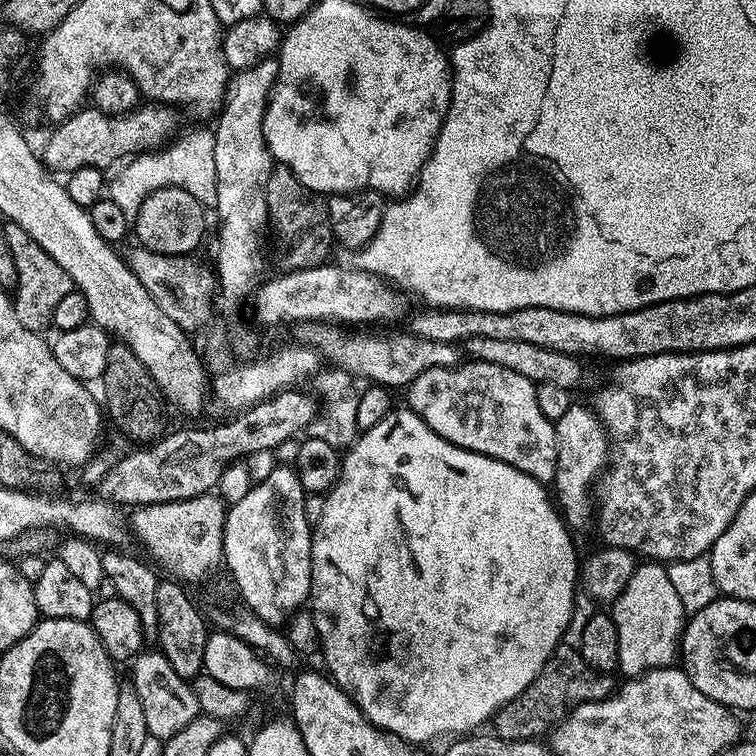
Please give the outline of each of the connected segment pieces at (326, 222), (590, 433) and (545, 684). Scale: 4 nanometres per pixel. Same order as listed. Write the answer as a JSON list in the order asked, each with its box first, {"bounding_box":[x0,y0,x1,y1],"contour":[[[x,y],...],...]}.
[{"bounding_box":[266,164,334,269],"contour":[[[276,164],[266,183],[266,206],[270,224],[276,227],[276,236],[288,253],[284,260],[289,269],[315,268],[327,261],[328,251],[334,248],[327,199],[321,193],[307,188],[284,164]]]},{"bounding_box":[554,402,610,530],"contour":[[[574,402],[566,410],[566,414],[562,414],[562,418],[555,421],[557,470],[554,479],[554,500],[560,515],[564,517],[564,523],[572,530],[586,527],[591,520],[593,523],[594,496],[592,500],[588,491],[595,480],[597,483],[598,477],[605,471],[610,460],[610,437],[599,415],[589,408],[583,408],[580,402]]]},{"bounding_box":[494,647,614,740],"contour":[[[575,647],[555,648],[552,657],[542,666],[534,682],[530,682],[530,686],[526,686],[526,690],[522,690],[518,698],[500,707],[494,717],[495,735],[501,736],[504,740],[535,740],[547,737],[564,719],[566,715],[564,704],[575,706],[595,700],[605,700],[614,691],[612,679],[609,673],[599,672],[590,667]]]}]

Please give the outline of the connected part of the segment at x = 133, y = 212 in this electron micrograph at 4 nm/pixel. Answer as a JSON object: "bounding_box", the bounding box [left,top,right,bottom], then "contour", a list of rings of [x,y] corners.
{"bounding_box":[106,128,218,222],"contour":[[[200,128],[189,136],[154,152],[142,152],[139,156],[131,157],[119,169],[116,177],[109,179],[106,184],[106,196],[122,210],[130,222],[138,218],[138,210],[142,202],[154,190],[163,188],[181,188],[190,194],[200,197],[200,203],[214,206],[218,202],[218,181],[214,168],[214,140],[215,134],[207,128]]]}

